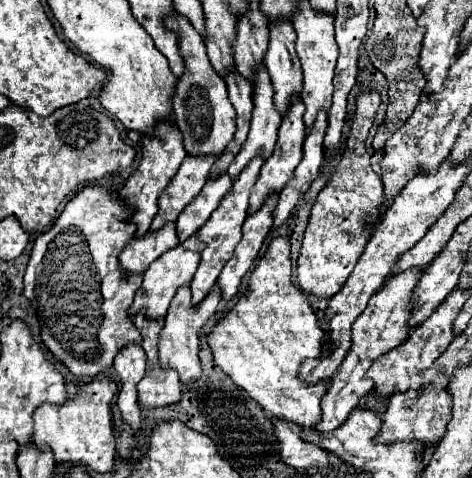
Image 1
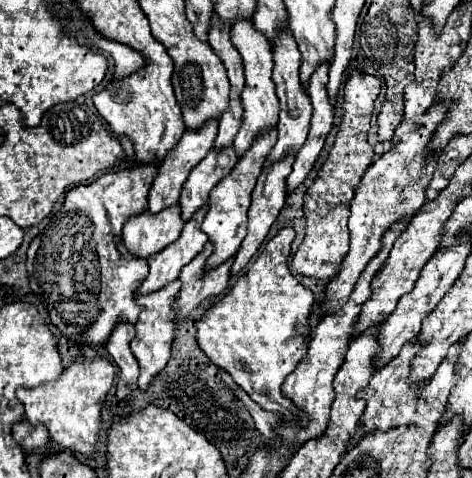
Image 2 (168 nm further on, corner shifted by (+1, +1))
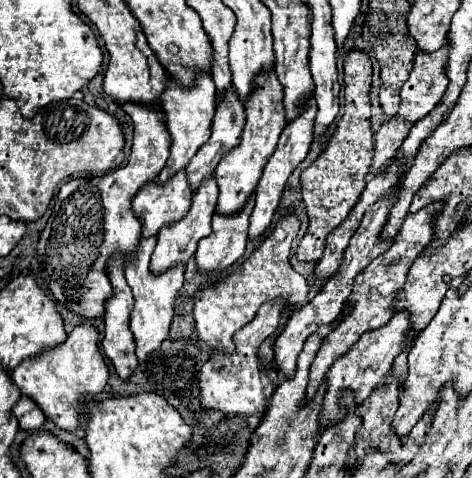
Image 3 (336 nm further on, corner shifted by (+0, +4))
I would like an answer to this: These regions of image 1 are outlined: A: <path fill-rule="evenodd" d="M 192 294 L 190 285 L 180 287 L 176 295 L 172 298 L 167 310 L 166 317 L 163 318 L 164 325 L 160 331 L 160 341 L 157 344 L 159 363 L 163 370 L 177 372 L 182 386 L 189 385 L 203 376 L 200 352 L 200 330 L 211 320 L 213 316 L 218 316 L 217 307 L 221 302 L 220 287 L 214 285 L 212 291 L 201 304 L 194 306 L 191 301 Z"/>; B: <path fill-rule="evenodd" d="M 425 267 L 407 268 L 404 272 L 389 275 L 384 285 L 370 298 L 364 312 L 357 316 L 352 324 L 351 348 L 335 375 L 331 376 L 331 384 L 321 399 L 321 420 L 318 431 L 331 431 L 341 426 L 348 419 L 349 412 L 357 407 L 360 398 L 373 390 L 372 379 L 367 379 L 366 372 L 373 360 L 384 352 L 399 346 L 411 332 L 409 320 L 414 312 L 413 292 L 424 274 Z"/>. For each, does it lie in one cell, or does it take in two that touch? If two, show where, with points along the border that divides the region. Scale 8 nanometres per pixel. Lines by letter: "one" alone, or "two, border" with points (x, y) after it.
A: one
B: one

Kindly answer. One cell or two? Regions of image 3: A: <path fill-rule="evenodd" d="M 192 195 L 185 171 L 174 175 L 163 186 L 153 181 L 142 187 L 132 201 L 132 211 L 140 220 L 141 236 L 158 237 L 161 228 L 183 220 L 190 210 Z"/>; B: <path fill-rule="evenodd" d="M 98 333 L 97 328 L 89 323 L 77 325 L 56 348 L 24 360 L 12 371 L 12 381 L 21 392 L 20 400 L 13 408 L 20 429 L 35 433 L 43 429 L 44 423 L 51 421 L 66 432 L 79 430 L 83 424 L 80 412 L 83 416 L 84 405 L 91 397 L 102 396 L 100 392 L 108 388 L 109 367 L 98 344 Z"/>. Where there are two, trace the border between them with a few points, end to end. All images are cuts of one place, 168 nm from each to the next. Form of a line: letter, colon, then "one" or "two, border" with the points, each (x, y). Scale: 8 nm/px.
A: one
B: two, border (21, 395), (26, 395), (31, 399), (40, 408), (47, 420)

